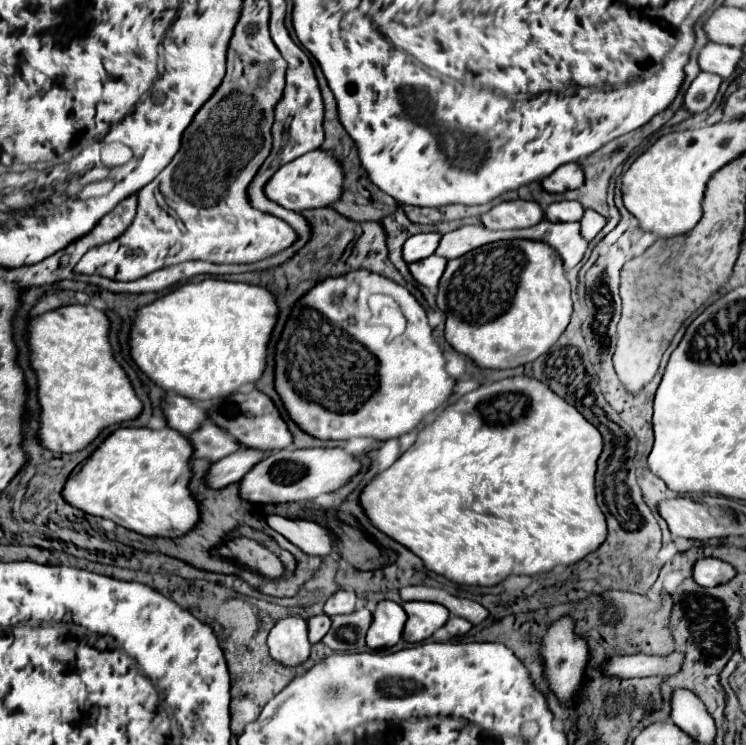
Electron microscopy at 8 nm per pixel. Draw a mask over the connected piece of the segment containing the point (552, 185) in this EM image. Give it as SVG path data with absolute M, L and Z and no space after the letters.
M568 162L562 164L560 168L556 168L556 172L552 172L552 176L542 180L542 188L546 192L566 192L566 190L574 190L580 188L580 184L584 182L584 170L578 162Z

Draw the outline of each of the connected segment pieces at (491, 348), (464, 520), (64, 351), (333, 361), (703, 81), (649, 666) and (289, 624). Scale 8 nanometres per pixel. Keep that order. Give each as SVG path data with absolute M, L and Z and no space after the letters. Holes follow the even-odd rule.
M500 240L450 260L440 278L436 302L448 316L448 344L456 352L472 358L480 368L516 368L536 360L560 338L572 314L570 284L566 280L560 254L540 240Z
M514 376L504 378L492 384L484 384L476 388L474 392L458 398L448 408L440 410L438 418L426 426L420 434L416 444L406 450L392 468L388 468L384 474L376 476L362 492L360 502L372 520L376 528L386 532L396 542L410 548L416 556L422 558L424 566L428 570L434 570L436 574L442 574L444 578L464 584L464 586L496 586L508 576L534 576L540 572L548 572L554 566L570 566L580 562L584 556L600 548L600 544L608 536L606 518L596 502L596 464L604 450L604 438L598 432L596 426L592 426L572 404L568 404L564 398L556 396L546 384L540 384L540 380L532 380L528 376Z
M62 306L58 310L46 312L30 322L30 348L32 348L32 368L38 376L38 394L42 404L42 426L40 442L44 448L62 454L74 454L92 444L106 426L134 420L142 414L142 400L136 396L128 374L114 360L112 346L108 340L110 318L104 310L94 306Z
M348 272L312 288L312 292L292 310L276 348L276 390L282 396L290 418L304 432L320 440L350 440L358 436L370 436L376 440L400 438L414 430L428 414L444 408L454 394L454 386L456 380L446 372L446 358L432 336L426 310L406 288L374 272ZM350 284L358 284L360 288L356 300L344 298L344 290ZM374 292L394 296L406 316L406 332L392 342L362 338L370 320L366 300Z
M700 72L686 92L684 108L688 108L692 114L704 112L714 102L714 98L720 90L720 84L722 84L722 78L718 74Z
M672 652L668 656L646 656L646 654L634 654L634 656L614 656L612 660L604 662L602 670L606 674L614 674L618 678L634 678L634 676L674 676L682 670L684 654Z
M298 616L284 618L268 634L270 656L284 666L298 666L308 660L312 644L308 642L308 624Z

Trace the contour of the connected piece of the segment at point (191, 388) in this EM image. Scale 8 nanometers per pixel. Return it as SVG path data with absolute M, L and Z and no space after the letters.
M216 278L188 282L176 292L172 290L170 294L138 310L130 332L132 358L140 366L140 370L164 390L172 390L180 396L188 396L200 402L224 398L238 392L238 388L246 384L256 384L264 374L268 342L272 338L278 312L280 306L276 302L276 296L266 288Z

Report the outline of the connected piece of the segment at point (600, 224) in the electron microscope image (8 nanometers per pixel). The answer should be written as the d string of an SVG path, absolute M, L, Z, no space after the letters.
M586 210L584 216L582 216L582 220L580 220L580 224L582 224L584 238L592 240L606 226L606 218L602 214L594 212L594 210Z

